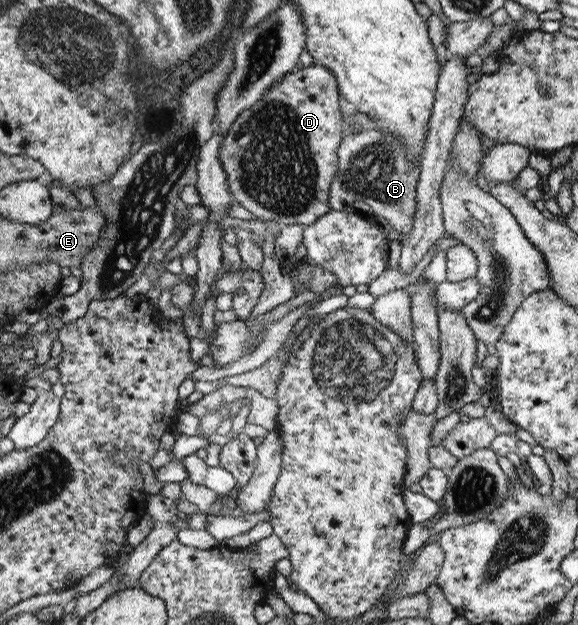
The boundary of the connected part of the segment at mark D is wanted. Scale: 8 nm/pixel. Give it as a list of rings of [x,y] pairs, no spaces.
[[[315,63],[288,73],[276,81],[253,107],[238,113],[230,125],[224,142],[220,144],[218,158],[226,173],[229,192],[237,203],[251,211],[256,218],[289,225],[313,225],[322,214],[331,210],[330,187],[338,172],[338,148],[343,140],[343,117],[340,111],[340,90],[334,74],[326,66]]]

